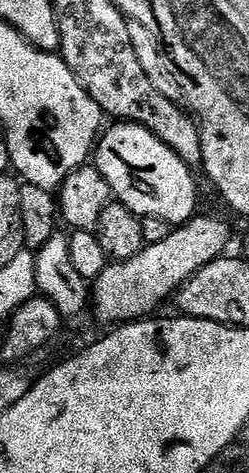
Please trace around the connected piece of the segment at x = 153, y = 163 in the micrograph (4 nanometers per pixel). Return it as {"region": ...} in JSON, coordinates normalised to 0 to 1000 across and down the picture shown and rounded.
{"region":[[[470,258],[450,266],[458,271],[418,273],[386,307],[382,351],[414,376],[430,376],[458,416],[558,459],[655,461],[655,469],[699,478],[775,463],[795,446],[779,357],[735,345],[622,281],[574,264]]]}

